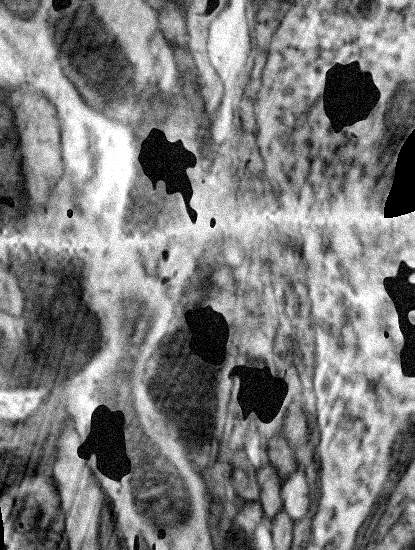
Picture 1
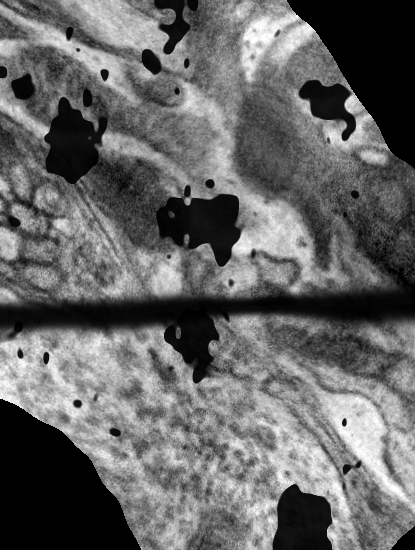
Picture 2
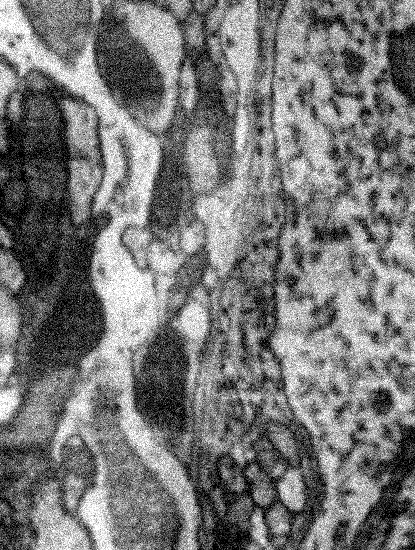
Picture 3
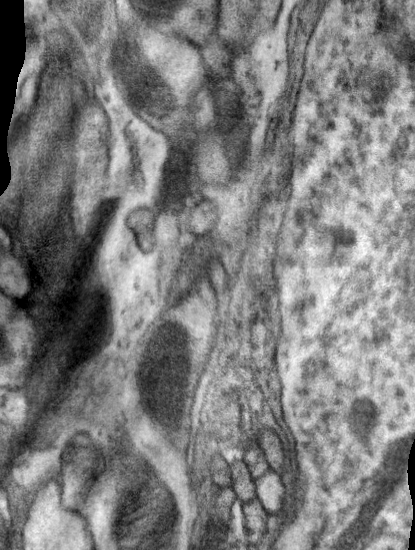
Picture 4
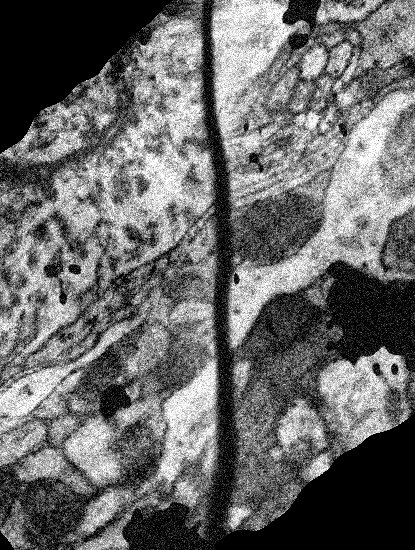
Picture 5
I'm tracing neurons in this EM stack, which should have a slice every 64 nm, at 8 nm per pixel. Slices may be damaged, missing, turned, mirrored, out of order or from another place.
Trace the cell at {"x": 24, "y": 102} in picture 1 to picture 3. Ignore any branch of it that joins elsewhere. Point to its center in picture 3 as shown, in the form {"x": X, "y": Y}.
{"x": 86, "y": 165}

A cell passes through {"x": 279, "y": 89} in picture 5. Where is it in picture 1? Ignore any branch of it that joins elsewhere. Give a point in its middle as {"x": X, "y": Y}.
{"x": 295, "y": 423}

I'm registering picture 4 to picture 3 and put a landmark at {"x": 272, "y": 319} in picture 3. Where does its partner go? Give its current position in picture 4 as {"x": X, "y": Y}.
{"x": 280, "y": 330}

